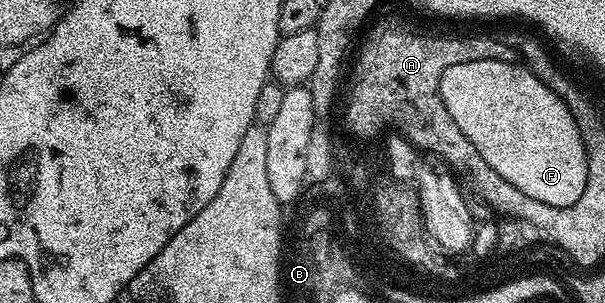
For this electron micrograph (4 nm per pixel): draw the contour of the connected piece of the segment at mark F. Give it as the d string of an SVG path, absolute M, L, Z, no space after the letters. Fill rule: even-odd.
M487 55L473 64L448 67L448 71L440 75L442 102L456 127L476 147L484 163L488 163L496 175L512 183L512 187L524 191L524 195L540 199L540 203L548 203L554 209L568 208L584 194L585 181L588 180L584 143L581 142L576 119L567 112L561 97L525 64L522 65L497 61L493 55Z

